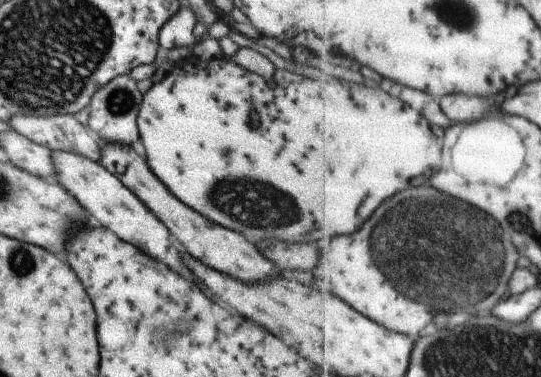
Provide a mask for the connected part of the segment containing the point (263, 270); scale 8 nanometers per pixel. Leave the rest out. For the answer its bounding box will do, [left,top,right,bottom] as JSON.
[97,141,276,281]

